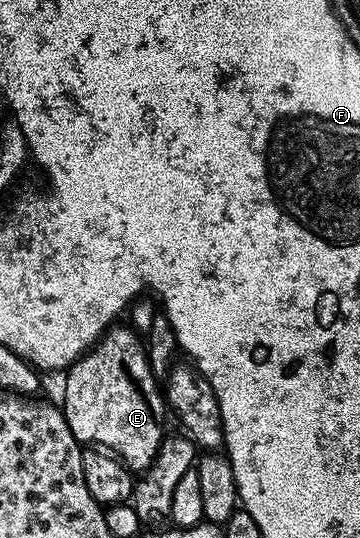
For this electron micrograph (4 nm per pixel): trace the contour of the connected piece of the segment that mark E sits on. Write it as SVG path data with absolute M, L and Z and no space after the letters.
M119 326L111 327L109 330L102 333L102 339L89 349L83 355L82 359L77 360L75 364L71 364L66 376L66 389L62 392L62 400L60 399L60 407L63 414L66 415L68 426L72 430L72 434L77 438L78 443L83 446L97 446L115 456L130 469L131 473L141 474L145 472L146 467L151 464L156 458L158 447L162 445L164 439L164 431L162 432L162 412L164 413L164 392L160 387L159 377L152 374L150 363L146 357L146 345L141 335L137 336L130 328L118 328Z

